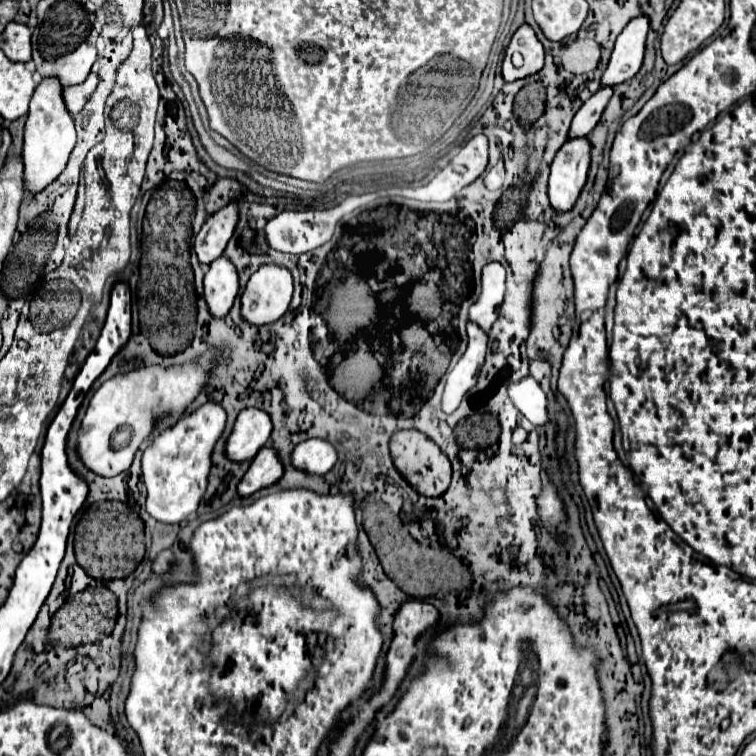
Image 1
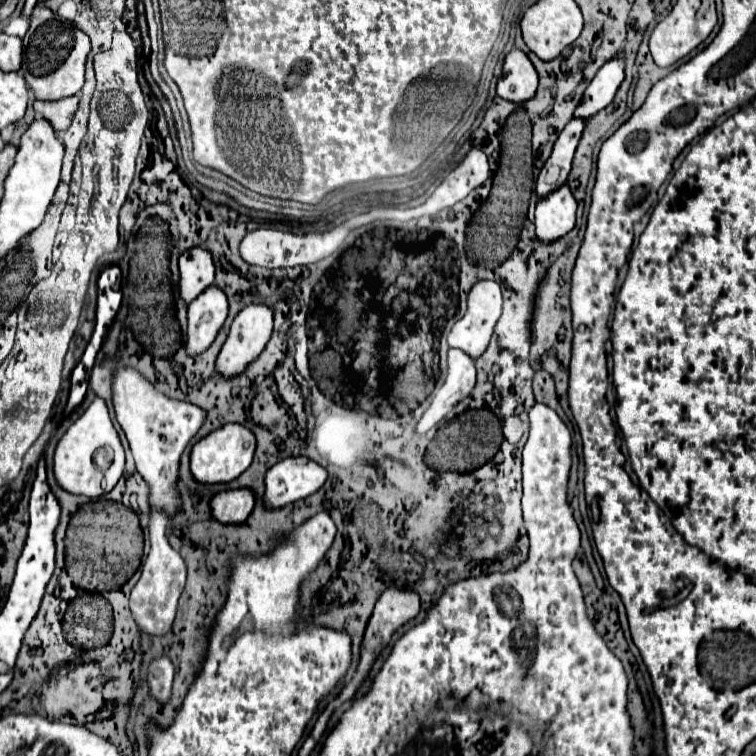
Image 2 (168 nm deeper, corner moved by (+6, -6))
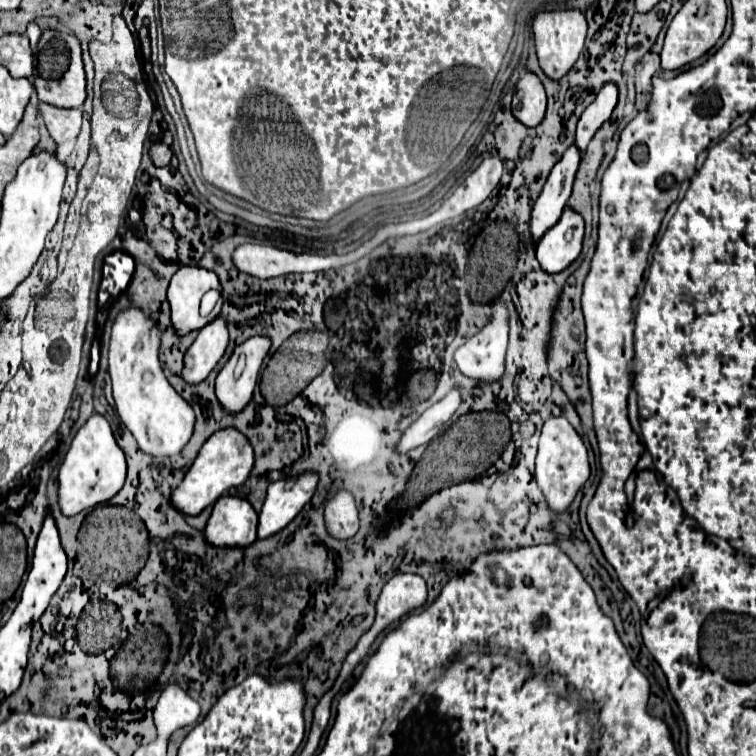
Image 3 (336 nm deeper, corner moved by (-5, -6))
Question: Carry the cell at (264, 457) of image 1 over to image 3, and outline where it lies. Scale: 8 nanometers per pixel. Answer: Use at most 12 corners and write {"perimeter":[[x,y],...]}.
{"perimeter":[[222,497],[204,527],[212,547],[248,547],[258,515]]}

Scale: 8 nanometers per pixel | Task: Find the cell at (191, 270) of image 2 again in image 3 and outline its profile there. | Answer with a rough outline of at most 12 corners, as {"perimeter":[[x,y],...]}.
{"perimeter":[[182,267],[168,287],[170,319],[178,335],[200,331],[220,315],[220,303],[200,317],[200,299],[220,291],[218,277]]}

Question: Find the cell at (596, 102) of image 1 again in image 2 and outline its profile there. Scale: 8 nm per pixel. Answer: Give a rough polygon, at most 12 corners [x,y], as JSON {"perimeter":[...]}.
{"perimeter":[[571,119],[537,177],[543,197],[567,181],[585,119]]}

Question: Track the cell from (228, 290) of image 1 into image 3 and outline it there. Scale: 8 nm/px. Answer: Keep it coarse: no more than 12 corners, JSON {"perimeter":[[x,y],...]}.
{"perimeter":[[216,317],[186,351],[182,379],[202,383],[228,345]]}

